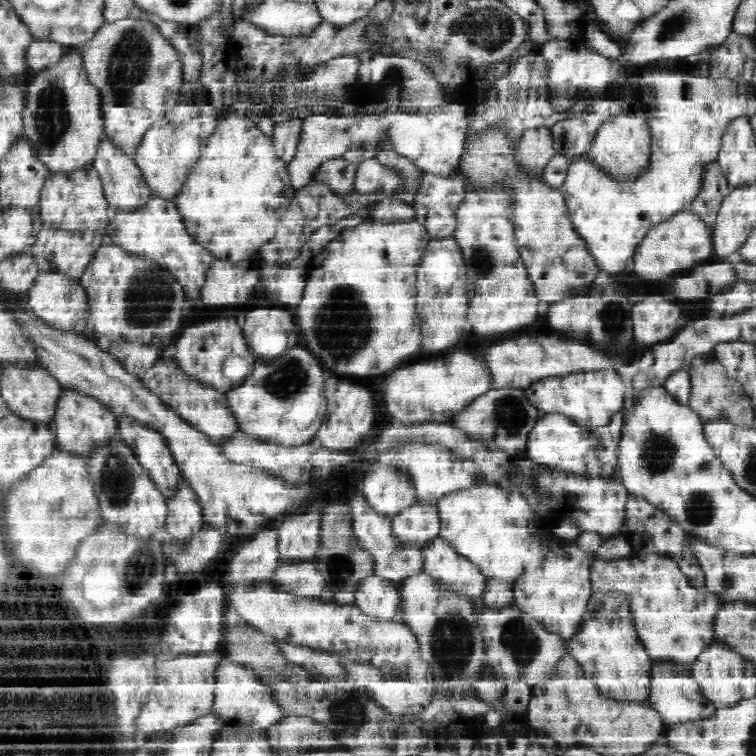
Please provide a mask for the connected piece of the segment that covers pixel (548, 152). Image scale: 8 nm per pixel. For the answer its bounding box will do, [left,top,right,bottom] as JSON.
[517,126,556,172]

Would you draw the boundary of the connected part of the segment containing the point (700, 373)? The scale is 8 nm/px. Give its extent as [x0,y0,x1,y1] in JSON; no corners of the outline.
[688,363,754,427]

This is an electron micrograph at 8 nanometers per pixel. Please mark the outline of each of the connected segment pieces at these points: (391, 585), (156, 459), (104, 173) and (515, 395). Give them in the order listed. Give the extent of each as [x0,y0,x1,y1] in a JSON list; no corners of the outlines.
[[355,573,404,622],[116,414,181,497],[92,133,151,212],[451,386,544,454]]

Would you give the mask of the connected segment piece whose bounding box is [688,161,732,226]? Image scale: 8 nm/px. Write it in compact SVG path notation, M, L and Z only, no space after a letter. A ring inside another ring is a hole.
M714 161L706 165L702 190L699 190L694 202L688 208L700 214L704 222L713 226L718 216L717 212L721 209L724 196L730 192L731 188L732 186L724 176L720 165L717 161Z

